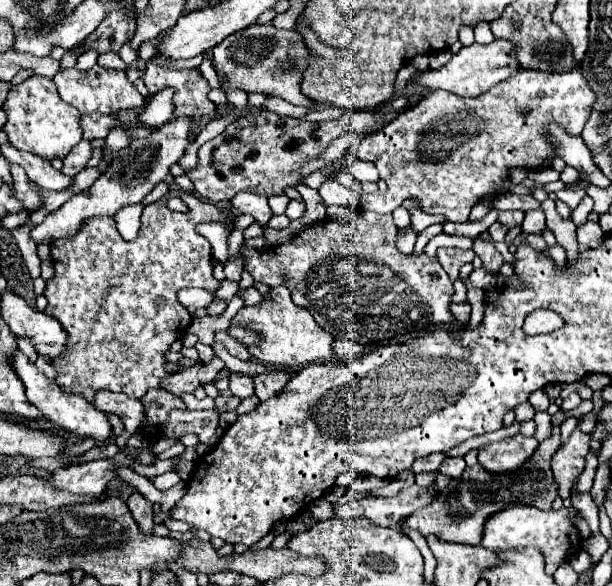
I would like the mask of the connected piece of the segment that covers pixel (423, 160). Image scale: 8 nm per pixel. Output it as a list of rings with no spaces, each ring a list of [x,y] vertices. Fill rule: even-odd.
[[[520,70],[520,72],[514,72],[508,80],[504,80],[504,82],[500,82],[496,88],[492,88],[492,90],[488,90],[484,96],[476,96],[476,98],[464,98],[464,96],[456,96],[456,94],[452,94],[452,92],[440,92],[440,90],[436,90],[436,92],[432,92],[432,94],[428,94],[428,96],[424,96],[418,104],[416,104],[416,108],[410,108],[410,110],[406,110],[406,112],[402,112],[396,120],[392,120],[390,124],[386,124],[384,128],[380,128],[378,132],[374,132],[374,134],[368,134],[362,142],[360,142],[360,146],[358,146],[358,158],[360,160],[370,160],[376,168],[378,168],[378,172],[380,172],[380,178],[388,184],[388,192],[392,194],[392,196],[396,196],[396,200],[404,200],[404,198],[410,198],[410,196],[414,196],[414,198],[418,198],[420,202],[422,202],[422,210],[424,212],[428,212],[428,214],[444,214],[444,216],[448,216],[448,220],[450,222],[466,222],[468,220],[468,214],[470,214],[470,210],[480,202],[480,200],[484,200],[484,198],[488,198],[488,196],[502,196],[502,194],[506,194],[508,192],[508,188],[510,188],[510,170],[512,168],[524,168],[524,170],[544,170],[544,168],[550,168],[552,166],[552,162],[554,162],[554,158],[556,158],[556,152],[554,152],[554,148],[552,148],[552,144],[550,144],[550,140],[548,140],[548,124],[558,124],[558,126],[562,126],[570,136],[580,136],[580,132],[582,132],[582,128],[584,128],[584,124],[586,124],[586,120],[588,120],[588,112],[592,110],[592,100],[594,100],[596,96],[592,96],[592,90],[588,88],[588,84],[586,84],[586,80],[584,80],[584,76],[580,74],[580,70],[572,70],[572,72],[540,72],[540,70]]]

